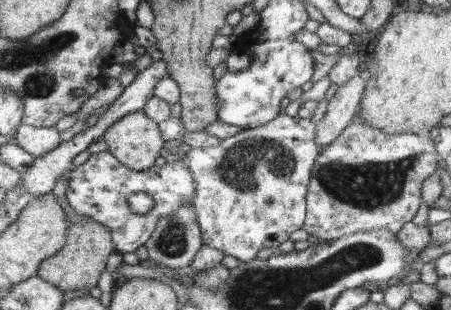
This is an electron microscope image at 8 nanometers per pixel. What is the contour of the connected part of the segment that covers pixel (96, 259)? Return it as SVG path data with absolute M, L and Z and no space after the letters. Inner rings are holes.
M93 219L82 220L68 228L66 237L67 244L63 249L41 262L38 276L64 292L97 286L101 273L106 270L109 254L116 252L111 231Z

